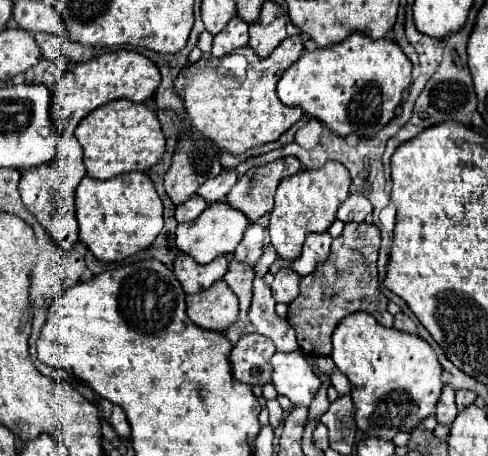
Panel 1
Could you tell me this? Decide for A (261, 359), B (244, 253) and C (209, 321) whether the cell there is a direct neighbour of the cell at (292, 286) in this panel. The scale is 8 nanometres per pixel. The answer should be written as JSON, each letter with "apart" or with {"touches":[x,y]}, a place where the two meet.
{"A":"apart","B":"apart","C":"apart"}

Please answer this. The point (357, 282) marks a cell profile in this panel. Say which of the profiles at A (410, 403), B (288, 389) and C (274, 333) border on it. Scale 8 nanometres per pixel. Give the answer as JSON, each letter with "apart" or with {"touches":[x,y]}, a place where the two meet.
{"A":{"touches":[354,313]},"B":{"touches":[302,351]},"C":{"touches":[294,331]}}

